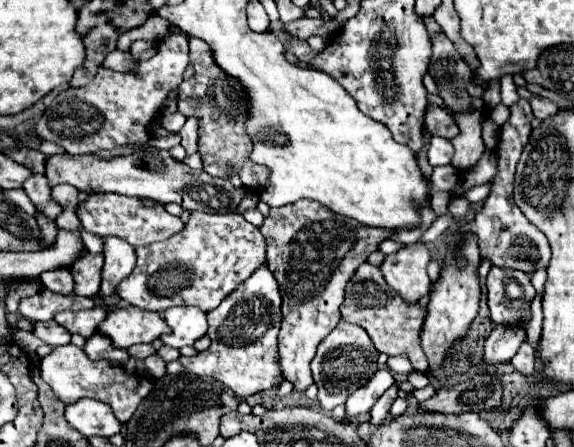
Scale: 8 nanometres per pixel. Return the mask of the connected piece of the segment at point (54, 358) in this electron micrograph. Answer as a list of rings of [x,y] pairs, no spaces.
[[[65,344],[65,346],[53,348],[53,352],[41,360],[39,370],[41,370],[41,378],[51,386],[51,390],[55,392],[55,396],[61,398],[65,404],[71,404],[71,402],[75,402],[79,398],[103,400],[105,404],[109,404],[113,408],[113,414],[123,424],[133,416],[133,412],[141,404],[141,400],[153,388],[153,382],[145,374],[137,374],[135,372],[135,374],[129,376],[125,372],[125,368],[113,366],[107,360],[93,362],[75,344]]]

